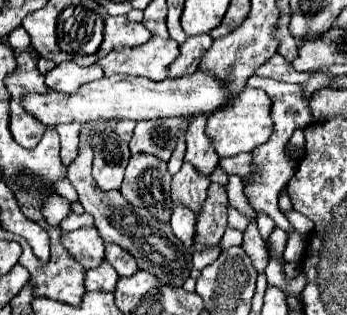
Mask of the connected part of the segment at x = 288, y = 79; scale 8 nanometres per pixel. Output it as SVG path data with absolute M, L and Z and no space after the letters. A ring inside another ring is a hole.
M277 53L267 63L263 63L261 67L257 67L255 75L277 79L277 81L285 81L285 83L303 83L305 79L311 77L311 73L295 73L293 67L291 67L291 63L285 61Z

